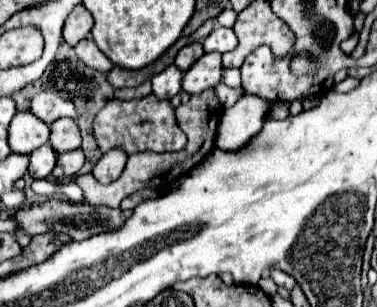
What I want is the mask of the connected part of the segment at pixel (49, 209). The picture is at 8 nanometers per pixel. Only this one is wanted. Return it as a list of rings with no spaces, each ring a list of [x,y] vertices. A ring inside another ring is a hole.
[[[50,199],[50,201],[40,203],[40,205],[24,205],[22,209],[16,211],[16,221],[18,221],[20,229],[26,231],[28,235],[38,235],[38,233],[54,231],[54,233],[66,233],[74,241],[82,241],[82,239],[88,239],[88,237],[92,237],[96,233],[120,227],[130,213],[132,211],[110,209],[110,207],[92,207],[92,205],[76,205],[76,203],[66,203],[66,201]]]

